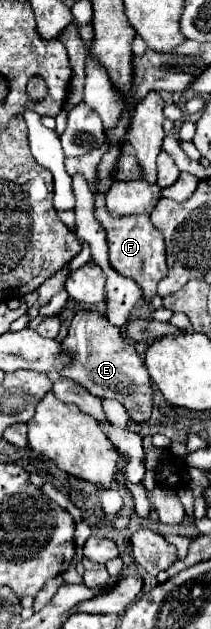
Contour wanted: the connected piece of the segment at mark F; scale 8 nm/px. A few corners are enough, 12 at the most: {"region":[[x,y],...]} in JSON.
{"region":[[115,146],[99,164],[95,216],[107,232],[111,266],[151,302],[167,276],[165,242],[147,214],[113,218],[103,190]]}

